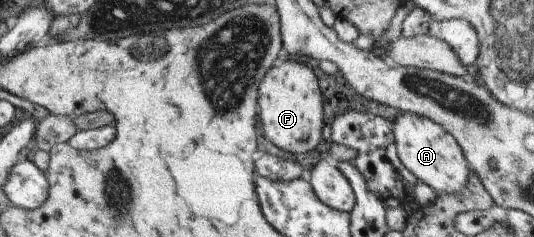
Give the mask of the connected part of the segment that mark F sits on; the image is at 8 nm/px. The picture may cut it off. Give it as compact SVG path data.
M299 59L272 66L258 88L258 115L263 137L291 154L308 153L320 144L323 132L323 97L313 68Z

